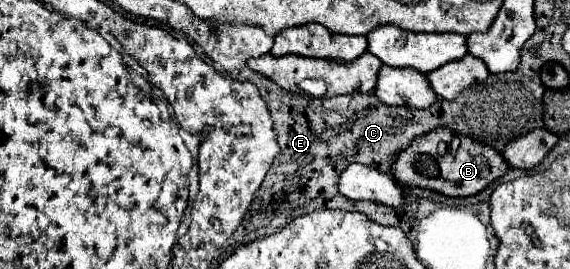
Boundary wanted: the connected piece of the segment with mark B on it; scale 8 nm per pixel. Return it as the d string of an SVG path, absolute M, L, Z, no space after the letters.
M440 126L432 132L426 132L414 138L414 142L406 150L398 152L392 160L394 180L400 186L428 188L446 196L472 196L472 194L482 192L490 182L498 180L508 170L508 164L502 158L502 154L498 154L494 148L482 142L476 142L468 136L460 136L460 148L456 150L456 154L452 154L450 148L444 154L440 154L440 148L438 148L440 142L446 142L450 146L452 136L454 136L452 130L444 130Z

